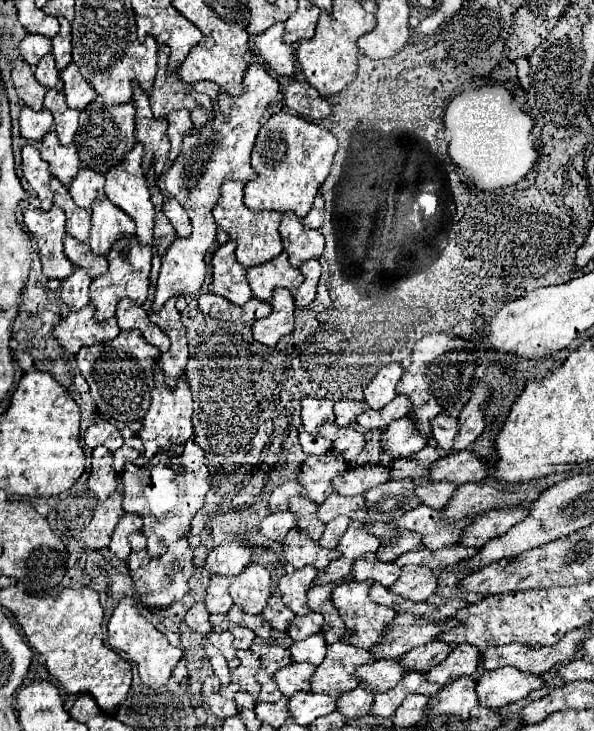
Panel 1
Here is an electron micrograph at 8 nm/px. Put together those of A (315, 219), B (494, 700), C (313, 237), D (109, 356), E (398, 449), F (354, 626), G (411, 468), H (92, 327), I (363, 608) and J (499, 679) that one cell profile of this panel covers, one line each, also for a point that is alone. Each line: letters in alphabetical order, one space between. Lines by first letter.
A
B J
C
D
E
F I
G
H

